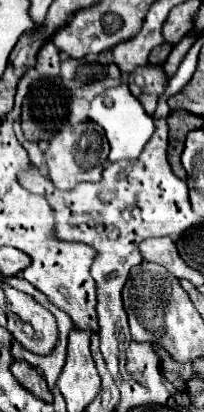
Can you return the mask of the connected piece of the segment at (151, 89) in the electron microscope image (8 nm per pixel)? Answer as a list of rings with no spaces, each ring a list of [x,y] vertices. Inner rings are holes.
[[[142,66],[142,68],[136,68],[132,74],[130,74],[130,92],[132,96],[142,104],[144,112],[146,114],[154,114],[154,108],[156,108],[156,102],[158,102],[158,96],[164,92],[168,84],[168,78],[166,74],[162,72],[162,66]],[[134,76],[140,76],[144,82],[140,86],[134,86]]]

